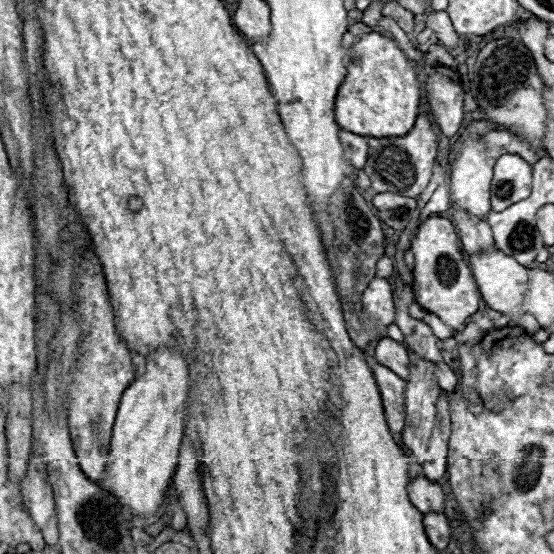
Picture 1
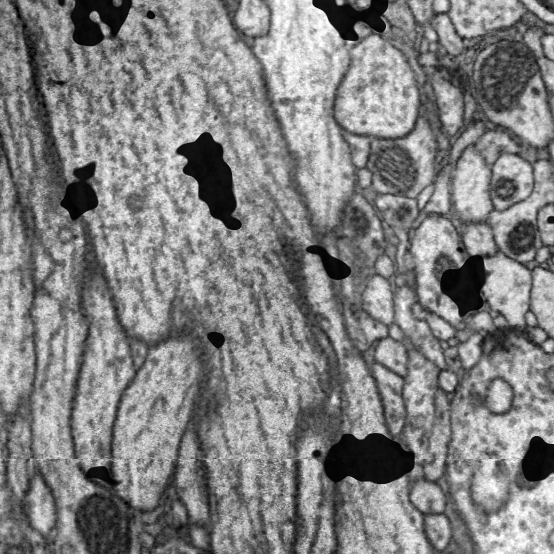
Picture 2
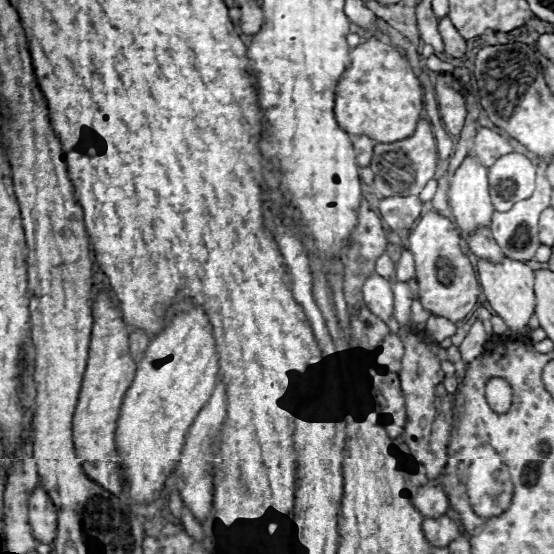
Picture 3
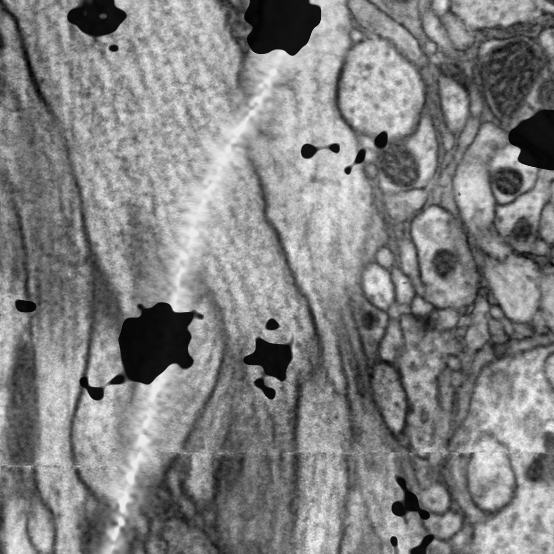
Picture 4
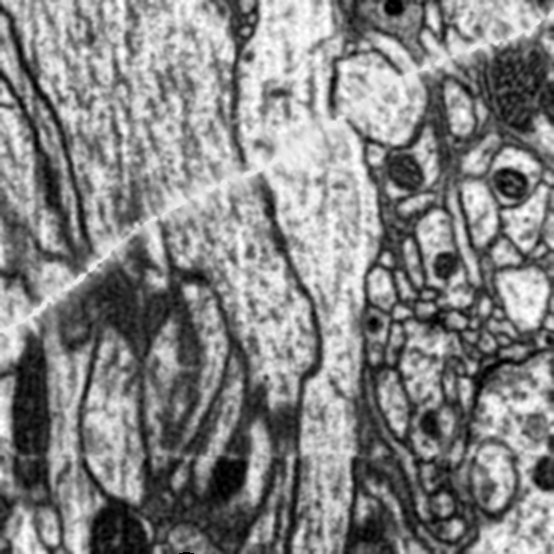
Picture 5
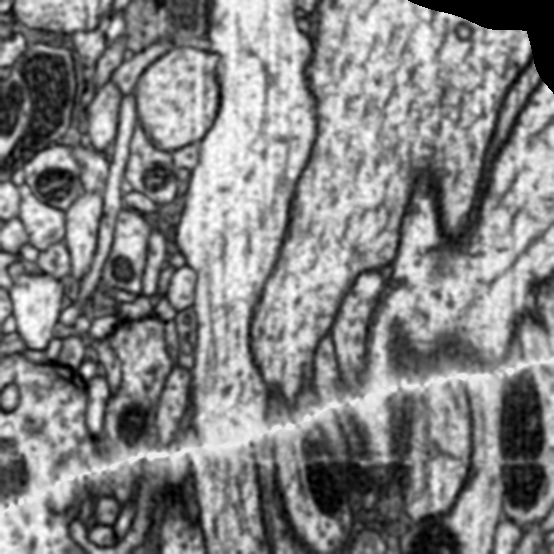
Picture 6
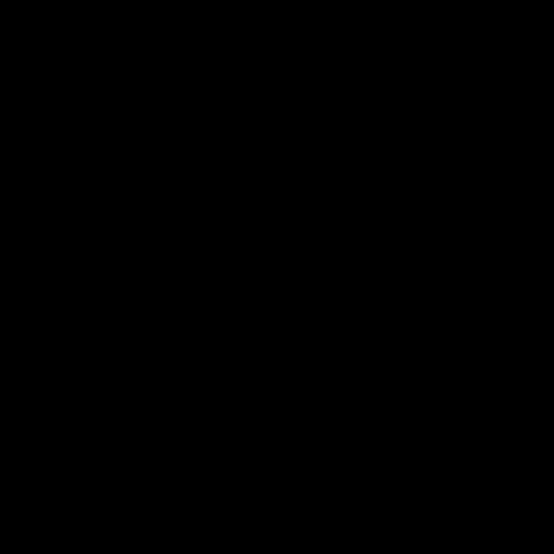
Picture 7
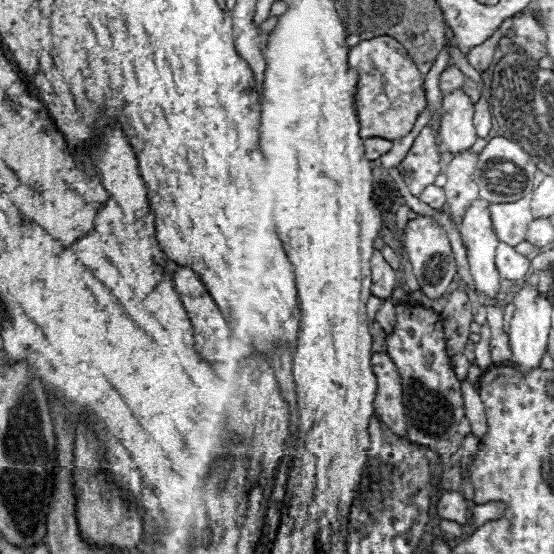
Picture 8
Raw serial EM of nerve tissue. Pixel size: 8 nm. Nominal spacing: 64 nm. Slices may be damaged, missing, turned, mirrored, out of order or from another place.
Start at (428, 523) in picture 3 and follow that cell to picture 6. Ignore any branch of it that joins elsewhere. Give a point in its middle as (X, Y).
(104, 536)

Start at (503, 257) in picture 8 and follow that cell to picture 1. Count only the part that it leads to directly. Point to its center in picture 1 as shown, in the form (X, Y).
(476, 233)

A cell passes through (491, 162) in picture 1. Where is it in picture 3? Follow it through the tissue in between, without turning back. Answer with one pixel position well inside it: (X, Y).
(469, 198)

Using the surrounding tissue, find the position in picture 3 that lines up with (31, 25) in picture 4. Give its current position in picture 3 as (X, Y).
(33, 18)

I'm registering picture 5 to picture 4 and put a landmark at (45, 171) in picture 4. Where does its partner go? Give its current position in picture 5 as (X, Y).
(41, 167)

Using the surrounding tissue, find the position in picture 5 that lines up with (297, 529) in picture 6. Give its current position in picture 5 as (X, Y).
(256, 524)

